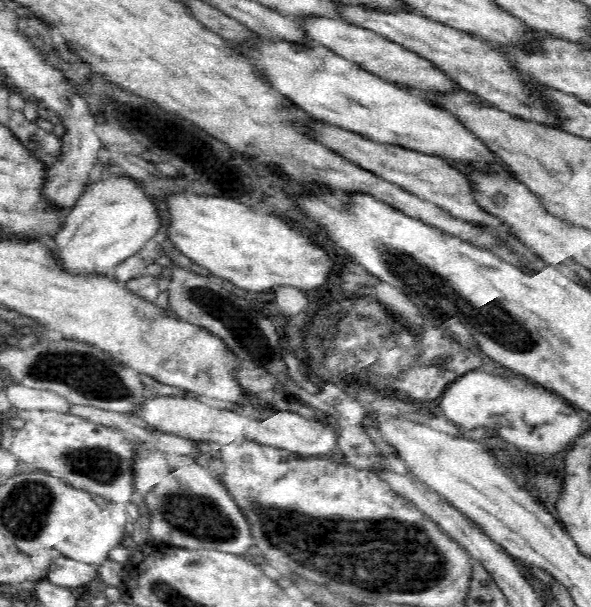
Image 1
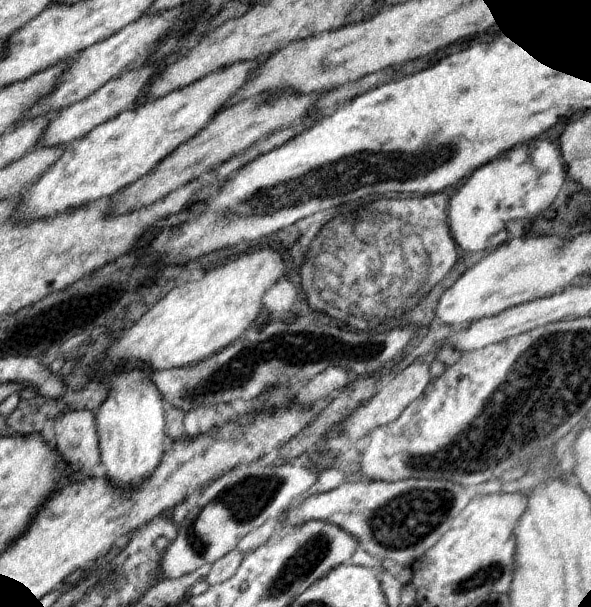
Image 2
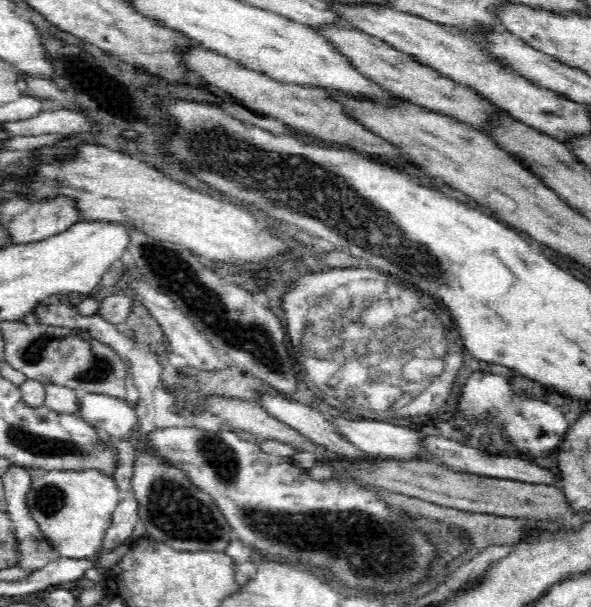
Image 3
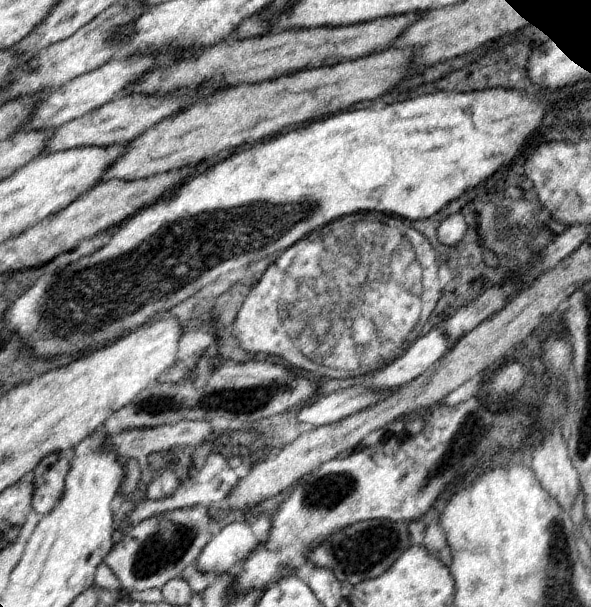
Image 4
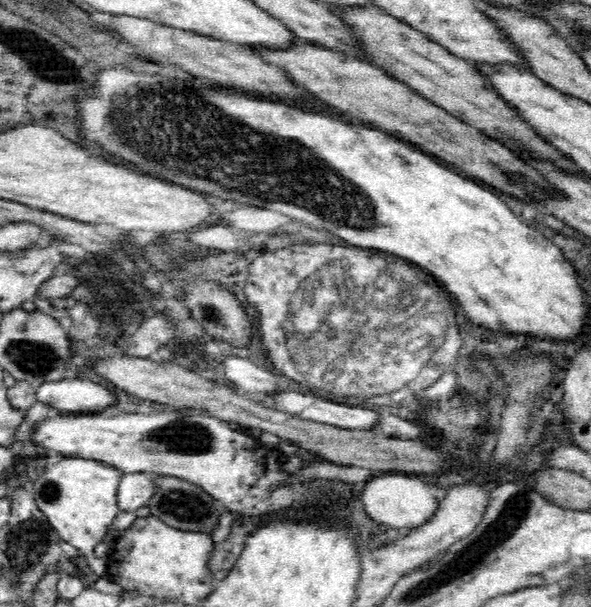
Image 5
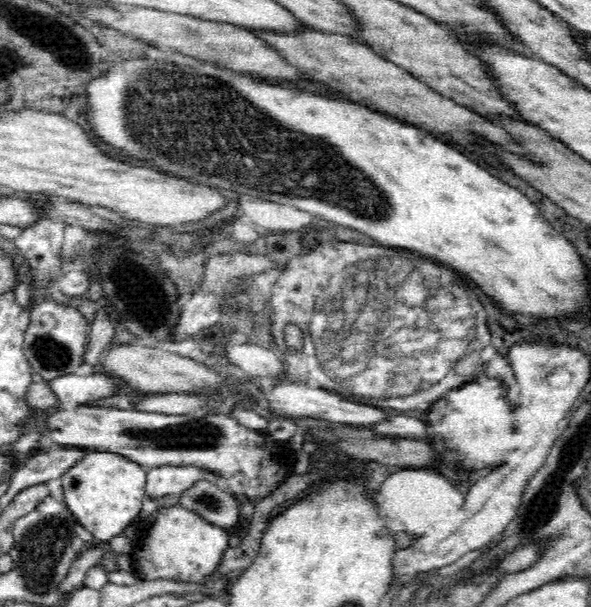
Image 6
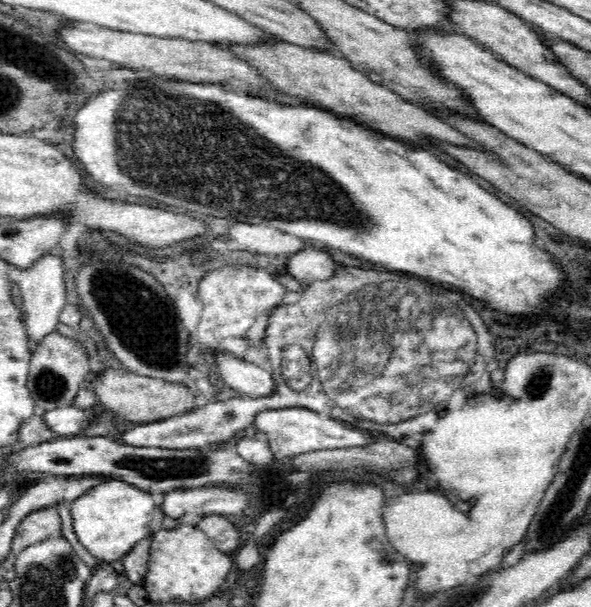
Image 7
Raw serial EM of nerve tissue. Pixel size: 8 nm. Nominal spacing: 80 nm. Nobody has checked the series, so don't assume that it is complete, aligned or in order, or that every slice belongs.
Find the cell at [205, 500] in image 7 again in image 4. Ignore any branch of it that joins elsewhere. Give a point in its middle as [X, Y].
[325, 586]

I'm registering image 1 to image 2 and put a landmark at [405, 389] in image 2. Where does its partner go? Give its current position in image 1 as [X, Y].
[296, 436]

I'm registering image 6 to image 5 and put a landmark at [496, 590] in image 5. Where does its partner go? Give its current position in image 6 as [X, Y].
[516, 592]

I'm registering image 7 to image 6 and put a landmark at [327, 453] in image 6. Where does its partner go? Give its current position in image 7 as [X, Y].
[330, 479]

